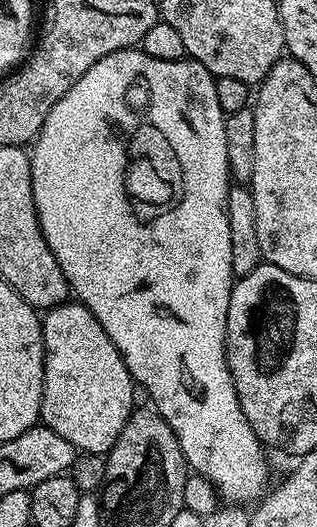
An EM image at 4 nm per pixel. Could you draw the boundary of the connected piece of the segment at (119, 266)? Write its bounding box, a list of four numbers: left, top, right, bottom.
[29,46,268,506]

